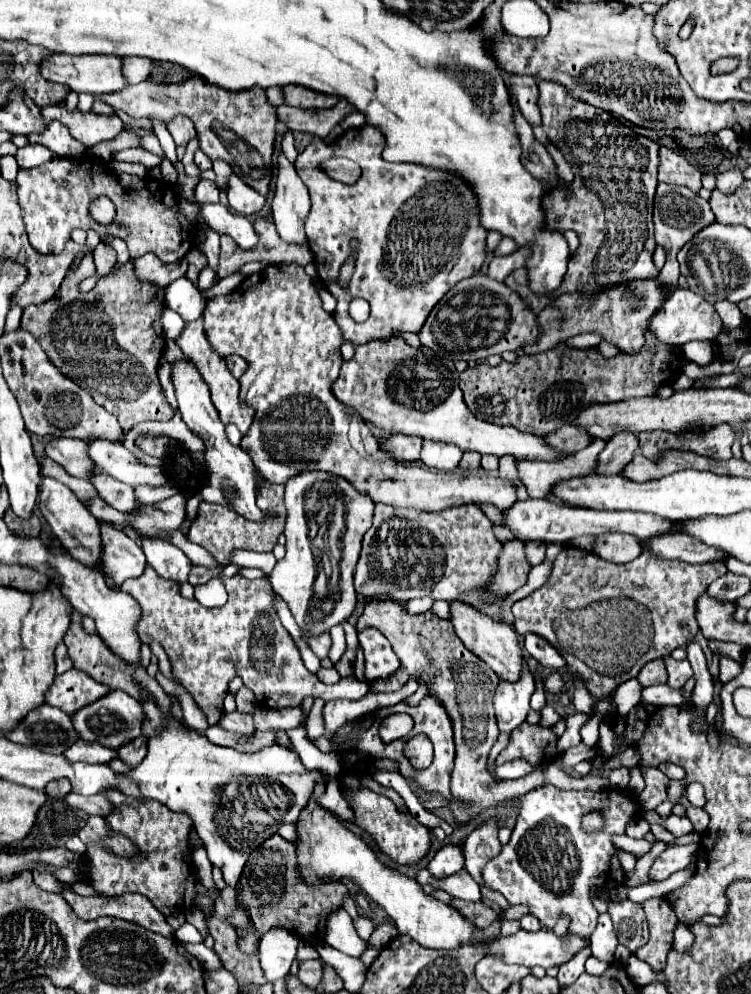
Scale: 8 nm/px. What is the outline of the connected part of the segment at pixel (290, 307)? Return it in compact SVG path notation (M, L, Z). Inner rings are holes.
M296 263L274 265L266 271L248 275L240 289L210 299L204 311L204 327L212 349L227 357L236 354L248 361L248 371L240 377L240 399L256 411L254 423L242 437L240 447L252 457L256 469L270 483L286 483L290 477L302 471L326 471L344 477L360 493L368 495L374 503L390 507L412 507L418 511L444 511L460 505L492 503L494 507L510 507L516 501L516 485L510 479L484 475L484 477L458 477L454 473L432 473L416 465L398 465L392 457L378 451L378 439L362 417L332 393L332 383L342 367L342 331L332 313L324 311L318 289L304 273L304 267Z

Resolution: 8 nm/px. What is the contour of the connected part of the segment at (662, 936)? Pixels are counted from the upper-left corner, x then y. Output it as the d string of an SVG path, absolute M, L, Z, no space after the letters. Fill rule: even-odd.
M666 899L644 901L644 911L650 925L650 939L636 951L636 957L650 963L654 969L660 969L662 965L666 965L666 955L672 945L678 917Z

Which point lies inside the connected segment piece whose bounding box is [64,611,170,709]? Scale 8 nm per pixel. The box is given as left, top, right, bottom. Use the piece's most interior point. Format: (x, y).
(88, 653)

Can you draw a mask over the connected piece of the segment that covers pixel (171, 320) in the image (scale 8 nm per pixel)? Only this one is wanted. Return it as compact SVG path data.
M164 309L164 311L162 311L162 317L160 317L160 321L162 321L164 335L166 335L166 337L170 337L170 339L178 339L178 335L180 335L180 329L184 327L184 321L182 321L182 317L180 317L176 311Z

